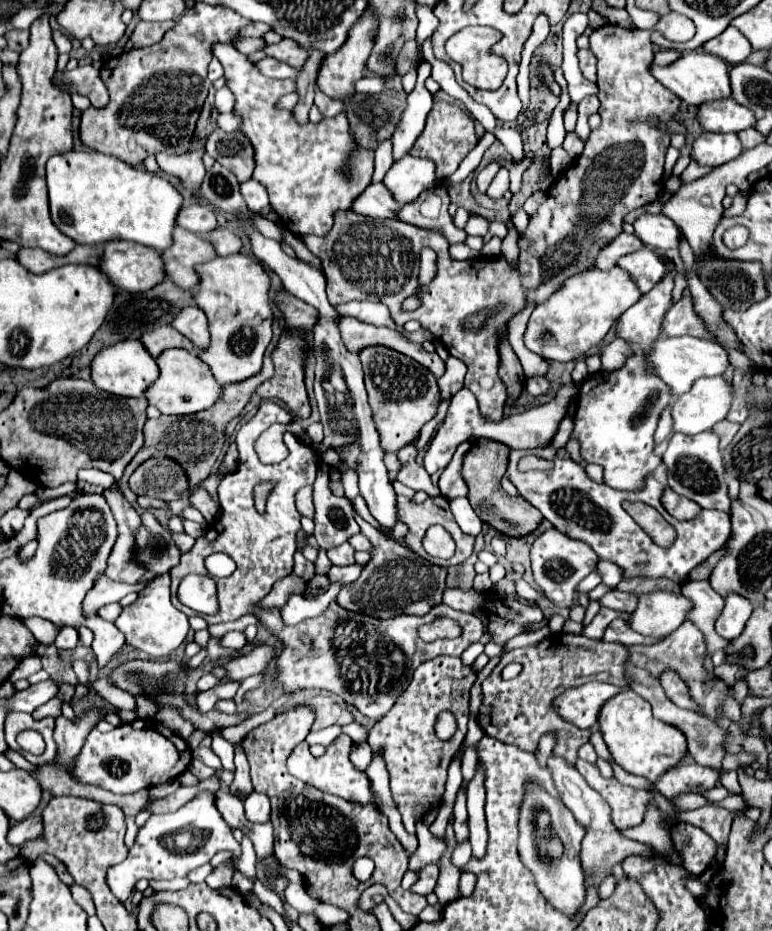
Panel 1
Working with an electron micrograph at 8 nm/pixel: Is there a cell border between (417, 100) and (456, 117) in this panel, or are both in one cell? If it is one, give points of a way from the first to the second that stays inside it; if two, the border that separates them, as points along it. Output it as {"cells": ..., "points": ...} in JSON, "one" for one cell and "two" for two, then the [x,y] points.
{"cells":"two","points":[[408,155],[408,151],[413,147],[416,139],[425,129],[426,119],[434,101]]}

